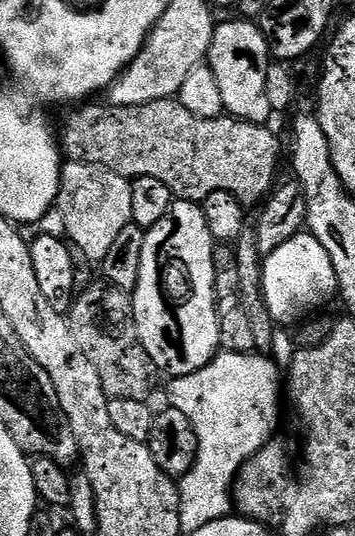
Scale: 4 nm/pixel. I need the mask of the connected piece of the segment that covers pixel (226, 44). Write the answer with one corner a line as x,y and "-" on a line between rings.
236,17
230,23
218,22
213,29
213,44
207,56
207,65
215,73
215,81
219,81
219,93
223,96
223,105
232,118
244,119
246,123
268,124
274,118
271,101
267,99
267,69
271,62
269,43
265,32
256,22

